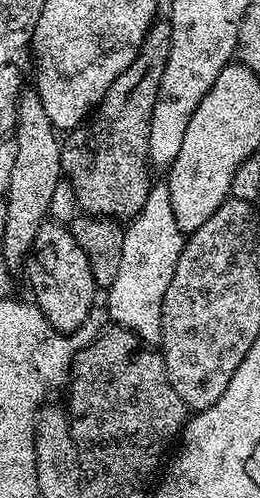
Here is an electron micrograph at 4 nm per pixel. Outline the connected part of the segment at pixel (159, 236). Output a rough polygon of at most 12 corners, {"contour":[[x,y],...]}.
{"contour":[[156,179],[124,229],[110,319],[162,341],[161,307],[186,242]]}

